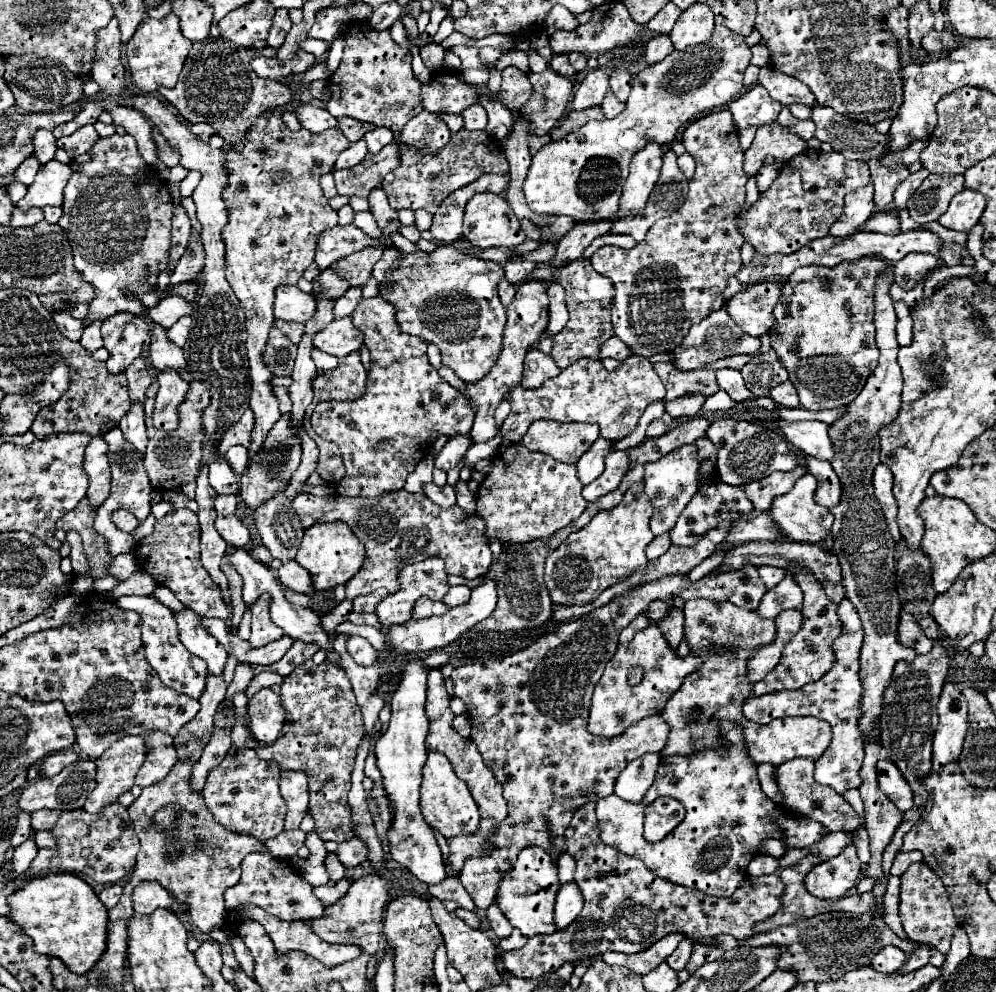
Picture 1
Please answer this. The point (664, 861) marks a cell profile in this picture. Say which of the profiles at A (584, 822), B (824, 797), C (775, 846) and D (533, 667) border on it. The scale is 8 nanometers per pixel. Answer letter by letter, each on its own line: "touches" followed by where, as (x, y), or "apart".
A: touches (654, 872)
B: touches (815, 820)
C: touches (774, 837)
D: touches (605, 797)

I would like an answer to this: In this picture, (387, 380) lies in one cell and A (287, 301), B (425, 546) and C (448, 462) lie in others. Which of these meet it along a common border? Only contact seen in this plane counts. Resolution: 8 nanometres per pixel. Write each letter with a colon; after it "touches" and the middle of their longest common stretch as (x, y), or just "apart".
A: apart
B: touches (359, 496)
C: touches (459, 434)

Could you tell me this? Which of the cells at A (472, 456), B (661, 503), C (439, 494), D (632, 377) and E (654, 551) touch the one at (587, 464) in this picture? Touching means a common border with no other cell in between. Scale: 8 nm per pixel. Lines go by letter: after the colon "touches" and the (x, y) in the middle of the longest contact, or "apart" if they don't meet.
A: apart
B: apart
C: apart
D: touches (606, 439)
E: apart

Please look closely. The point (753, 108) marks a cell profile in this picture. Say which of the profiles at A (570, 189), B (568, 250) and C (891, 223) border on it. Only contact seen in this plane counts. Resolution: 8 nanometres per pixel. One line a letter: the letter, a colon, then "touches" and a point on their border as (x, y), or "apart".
A: touches (736, 98)
B: apart
C: apart

